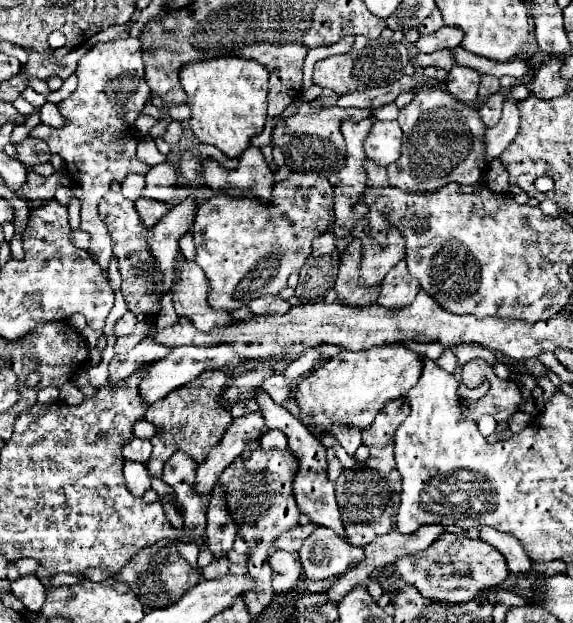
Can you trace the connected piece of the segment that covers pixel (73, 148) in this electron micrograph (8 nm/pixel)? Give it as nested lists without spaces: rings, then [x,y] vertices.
[[[117,38],[111,42],[95,44],[77,66],[77,90],[59,104],[59,110],[65,118],[65,126],[55,130],[45,124],[37,124],[31,130],[31,136],[37,136],[47,142],[51,154],[63,158],[67,172],[81,186],[81,230],[91,234],[89,252],[99,262],[103,270],[109,268],[113,252],[111,252],[111,236],[107,226],[97,214],[99,200],[109,192],[113,182],[125,180],[127,174],[135,172],[145,176],[149,172],[149,164],[141,162],[135,156],[137,140],[133,140],[131,126],[123,122],[125,112],[137,110],[141,112],[145,100],[149,98],[149,88],[145,80],[145,68],[141,60],[141,42],[139,38]]]

